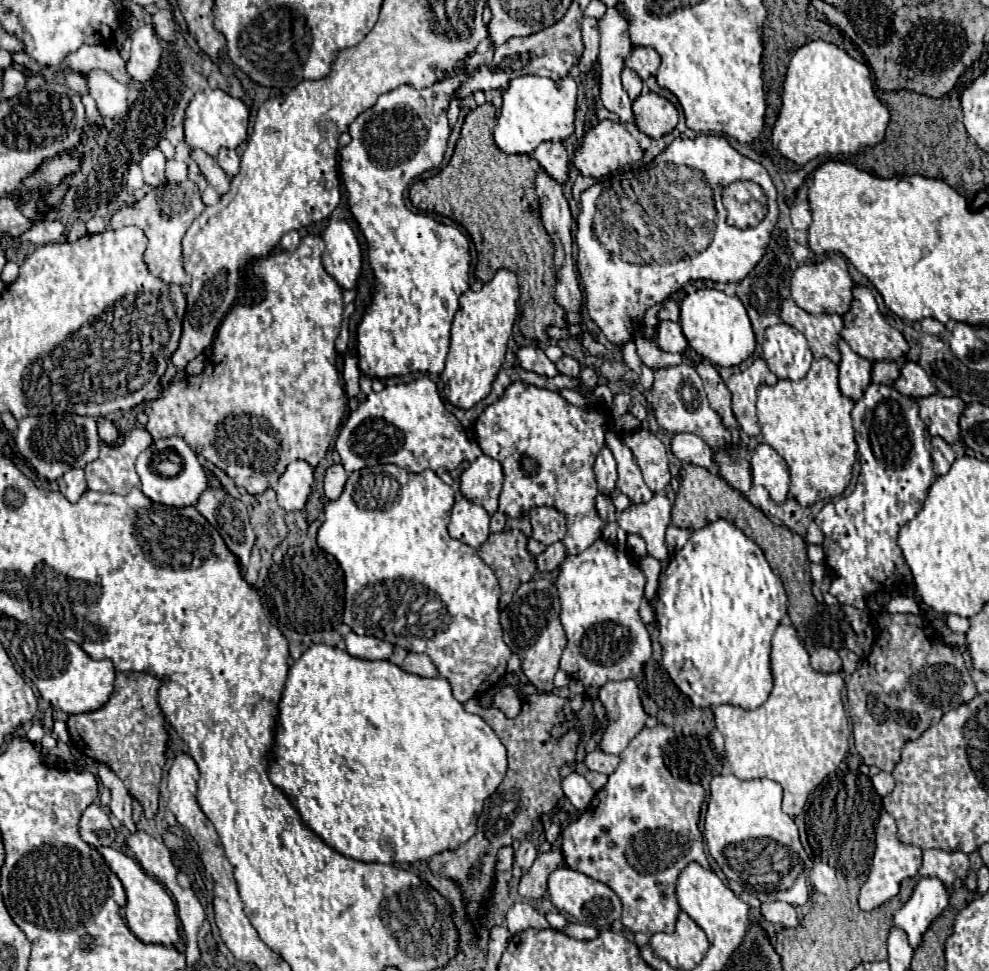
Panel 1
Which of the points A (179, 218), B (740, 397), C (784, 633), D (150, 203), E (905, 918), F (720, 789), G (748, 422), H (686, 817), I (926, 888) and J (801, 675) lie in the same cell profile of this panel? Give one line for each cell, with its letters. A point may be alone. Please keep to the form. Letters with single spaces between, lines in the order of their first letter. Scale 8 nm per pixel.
A D
B G
C J
E I
F
H

